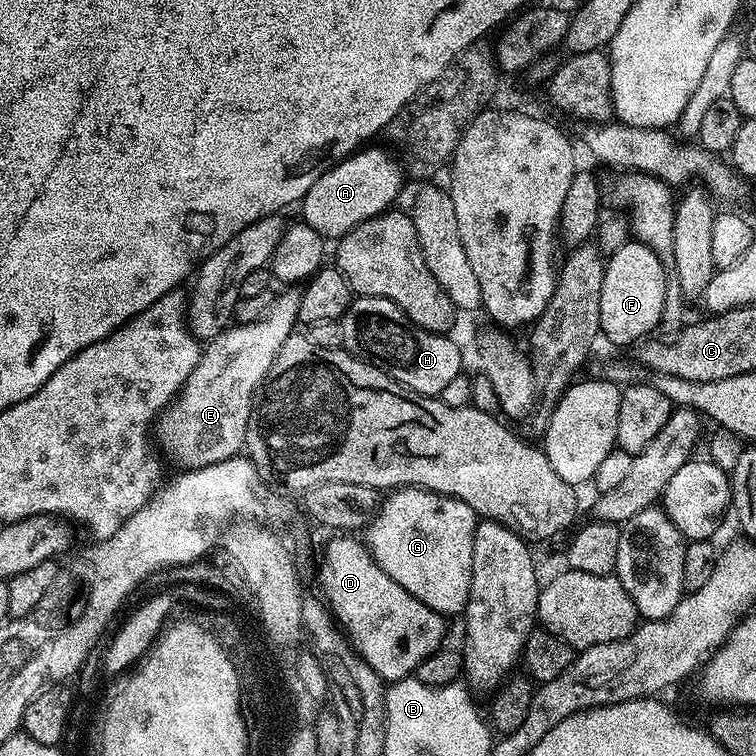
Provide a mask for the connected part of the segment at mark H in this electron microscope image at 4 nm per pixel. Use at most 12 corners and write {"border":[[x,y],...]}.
{"border":[[356,296],[343,347],[412,392],[439,397],[460,348],[394,302]]}

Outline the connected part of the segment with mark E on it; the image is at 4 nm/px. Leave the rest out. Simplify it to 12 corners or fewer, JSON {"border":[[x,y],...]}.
{"border":[[301,289],[207,341],[159,413],[191,470],[245,447],[254,397],[298,328]]}

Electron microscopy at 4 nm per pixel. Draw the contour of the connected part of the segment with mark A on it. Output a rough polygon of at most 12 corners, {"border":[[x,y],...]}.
{"border":[[357,150],[304,195],[303,223],[329,241],[389,211],[401,165]]}

